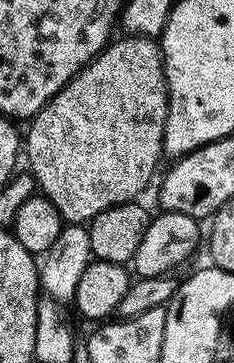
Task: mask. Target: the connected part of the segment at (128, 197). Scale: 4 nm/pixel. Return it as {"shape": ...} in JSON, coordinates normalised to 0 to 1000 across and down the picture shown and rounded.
{"shape":[[[543,96],[526,107],[496,105],[350,185],[333,201],[239,256],[175,303],[128,331],[120,361],[107,361],[107,449],[124,457],[128,479],[150,485],[162,523],[197,537],[201,551],[244,576],[274,617],[385,617],[415,587],[466,576],[483,565],[564,556],[603,521],[650,501],[645,479],[679,449],[679,427],[697,413],[697,358],[714,342],[714,207],[697,198],[697,146],[684,121],[658,105],[624,96]]]}

